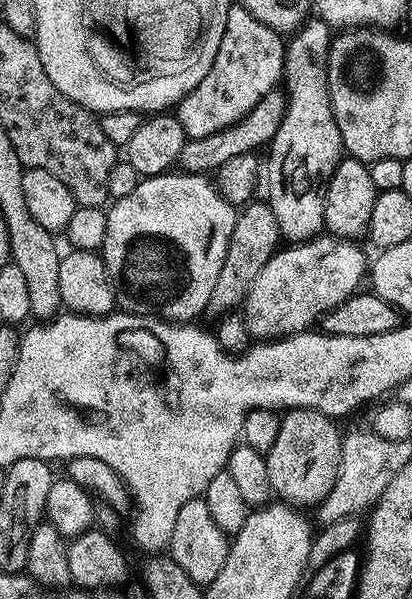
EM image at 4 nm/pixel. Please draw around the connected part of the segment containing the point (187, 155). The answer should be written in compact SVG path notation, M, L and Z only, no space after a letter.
M278 87L269 90L269 94L265 94L265 98L261 98L261 102L257 102L257 106L249 110L249 114L233 122L233 126L225 126L225 130L217 130L217 134L205 134L205 138L188 139L179 155L178 167L185 172L211 174L221 166L225 166L229 158L237 158L237 154L249 154L266 149L281 126L281 118L285 118L286 109L286 91Z

